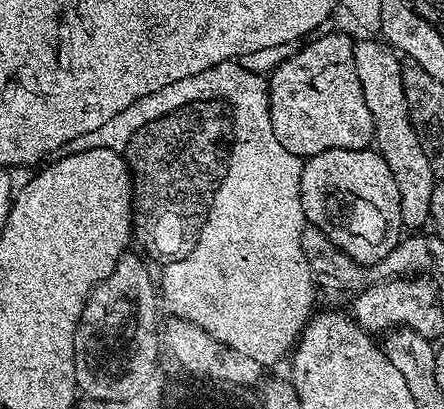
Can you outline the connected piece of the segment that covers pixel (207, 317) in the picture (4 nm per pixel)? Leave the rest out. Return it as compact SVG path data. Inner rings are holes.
M225 59L220 61L220 65L212 65L212 69L204 69L204 73L172 81L172 85L156 89L156 93L148 93L140 97L140 101L132 101L128 109L120 109L120 113L116 113L116 117L112 117L104 125L99 125L88 133L80 133L80 137L72 137L72 141L57 147L53 158L63 159L76 153L88 153L88 149L125 152L132 137L136 137L140 129L172 113L176 101L228 101L234 121L234 141L230 148L230 163L226 166L226 176L222 179L218 192L214 194L210 215L206 218L196 249L192 249L188 257L172 261L161 268L163 271L160 295L165 306L166 303L170 306L171 316L196 324L212 337L216 337L216 341L220 341L225 347L231 347L244 357L252 357L252 361L270 369L273 363L280 362L282 358L283 362L287 358L288 352L302 334L302 328L311 318L315 310L316 284L302 248L302 232L307 226L306 216L302 214L300 193L303 160L288 153L288 149L284 149L284 145L276 141L276 133L270 120L270 85L267 76L257 75L240 64L238 59Z

